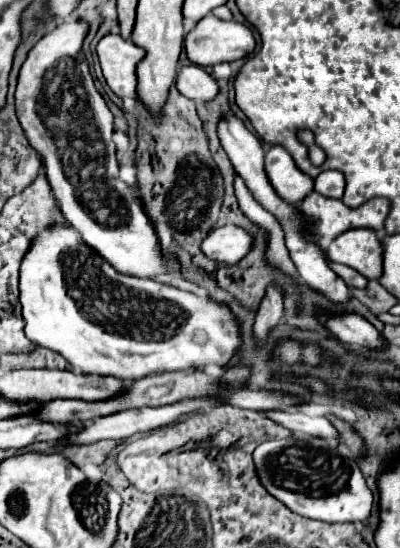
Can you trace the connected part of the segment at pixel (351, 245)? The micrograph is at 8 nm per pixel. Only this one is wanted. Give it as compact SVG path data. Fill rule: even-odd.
M354 228L342 232L328 244L326 254L332 262L346 264L368 280L378 280L382 274L382 244L374 230Z

